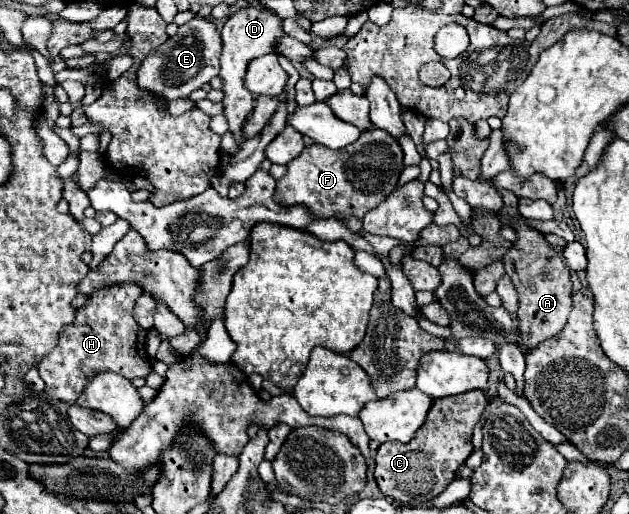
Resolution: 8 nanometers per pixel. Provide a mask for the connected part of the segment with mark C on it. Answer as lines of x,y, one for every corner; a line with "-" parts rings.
468,391
466,395
454,395
454,399
434,399
426,423
410,443
382,443
376,451
374,477
380,491
386,497
434,497
442,493
472,453
472,429
488,403
486,391

